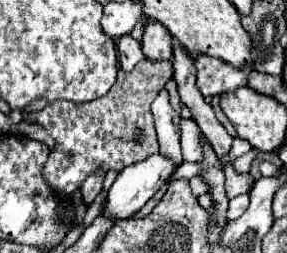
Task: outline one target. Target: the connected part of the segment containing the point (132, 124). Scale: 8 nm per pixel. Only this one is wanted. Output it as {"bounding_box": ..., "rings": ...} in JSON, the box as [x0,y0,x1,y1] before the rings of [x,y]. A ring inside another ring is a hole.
{"bounding_box":[25,60,172,202],"rings":[[[141,60],[131,72],[119,70],[113,88],[97,100],[83,104],[55,100],[47,102],[41,112],[25,116],[25,120],[41,124],[57,142],[43,168],[43,176],[47,176],[47,182],[57,196],[63,196],[63,200],[69,202],[71,192],[79,190],[83,178],[87,178],[87,174],[93,174],[97,168],[103,168],[105,172],[121,172],[125,166],[143,162],[159,152],[151,116],[151,102],[172,76],[171,61]]]}

